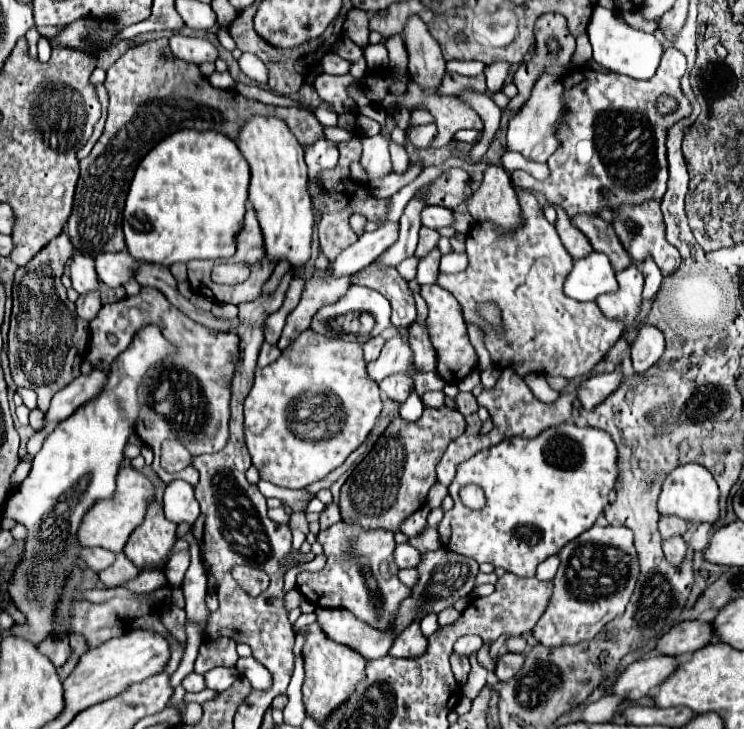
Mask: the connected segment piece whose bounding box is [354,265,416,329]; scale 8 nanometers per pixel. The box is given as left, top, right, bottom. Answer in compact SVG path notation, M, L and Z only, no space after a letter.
M370 265L362 269L354 283L366 285L382 293L392 303L392 325L394 327L410 327L416 321L416 303L414 295L408 289L408 281L398 275L394 269L380 269L376 265Z

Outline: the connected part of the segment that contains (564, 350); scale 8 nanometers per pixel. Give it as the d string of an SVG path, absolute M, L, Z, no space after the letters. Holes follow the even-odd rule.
M518 191L518 199L522 203L524 225L518 227L514 235L498 235L494 227L490 227L488 223L476 223L466 237L466 251L470 259L468 269L456 275L440 273L438 285L448 289L458 299L466 321L472 321L484 329L486 349L490 353L492 363L498 365L500 369L510 367L522 377L526 377L528 373L542 373L548 377L566 377L566 379L584 377L590 373L590 367L594 367L606 355L608 347L618 341L622 333L622 323L608 321L596 303L580 303L564 295L564 281L566 275L572 271L574 261L560 243L556 227L550 225L542 215L536 197L530 195L530 191ZM482 303L498 305L502 315L500 331L492 329L478 315L478 305Z

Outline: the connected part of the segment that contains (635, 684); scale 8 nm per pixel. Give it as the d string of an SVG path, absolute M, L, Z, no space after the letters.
M670 655L640 659L626 667L626 671L618 677L612 693L622 695L628 701L640 699L648 695L652 689L656 689L666 677L670 677L676 667L678 661Z

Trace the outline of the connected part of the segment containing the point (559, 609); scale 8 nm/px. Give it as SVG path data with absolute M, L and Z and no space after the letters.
M594 525L566 543L556 555L560 557L560 567L552 579L552 597L534 627L536 641L546 647L594 639L606 623L624 613L640 575L634 535L628 527Z

